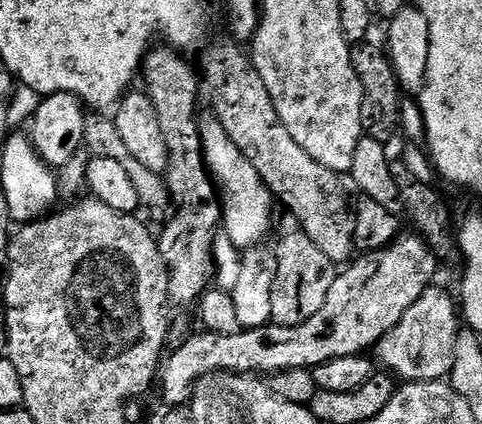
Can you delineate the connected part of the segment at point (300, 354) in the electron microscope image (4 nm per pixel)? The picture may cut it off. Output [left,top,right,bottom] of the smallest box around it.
[157,232,436,408]

